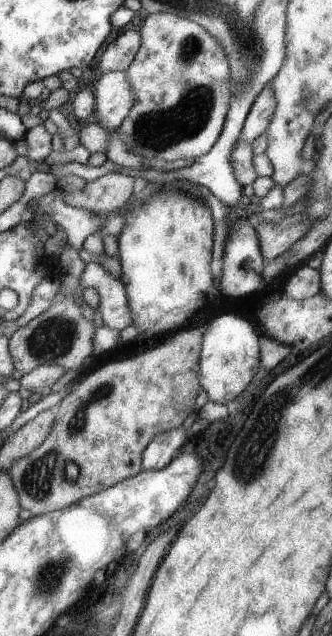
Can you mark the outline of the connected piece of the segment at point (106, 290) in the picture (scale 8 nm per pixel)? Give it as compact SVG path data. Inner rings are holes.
M99 262L88 264L84 270L84 274L80 276L80 288L94 288L100 295L100 303L95 309L100 312L102 324L111 330L123 331L125 328L132 325L132 316L130 316L130 306L128 306L128 296L124 289L124 284L114 278Z

